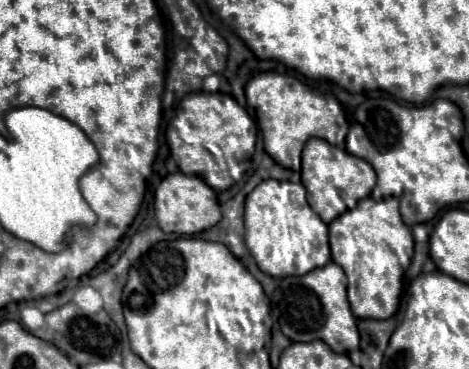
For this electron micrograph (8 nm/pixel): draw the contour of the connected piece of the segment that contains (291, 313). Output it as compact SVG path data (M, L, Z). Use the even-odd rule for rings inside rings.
M328 263L302 277L280 279L272 301L280 309L280 329L292 341L322 339L334 353L350 353L358 347L358 325L354 329L354 315L346 299L346 275L336 263Z

